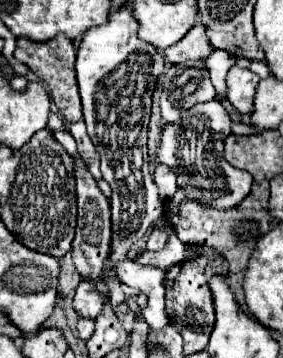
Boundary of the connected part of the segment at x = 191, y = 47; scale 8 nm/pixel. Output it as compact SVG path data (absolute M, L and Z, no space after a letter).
M198 22L192 32L188 32L188 36L184 36L184 40L180 40L180 44L174 44L172 48L164 50L164 56L172 62L172 64L182 64L188 60L200 60L210 56L214 50L214 46L210 44L208 36L206 36L206 28Z

